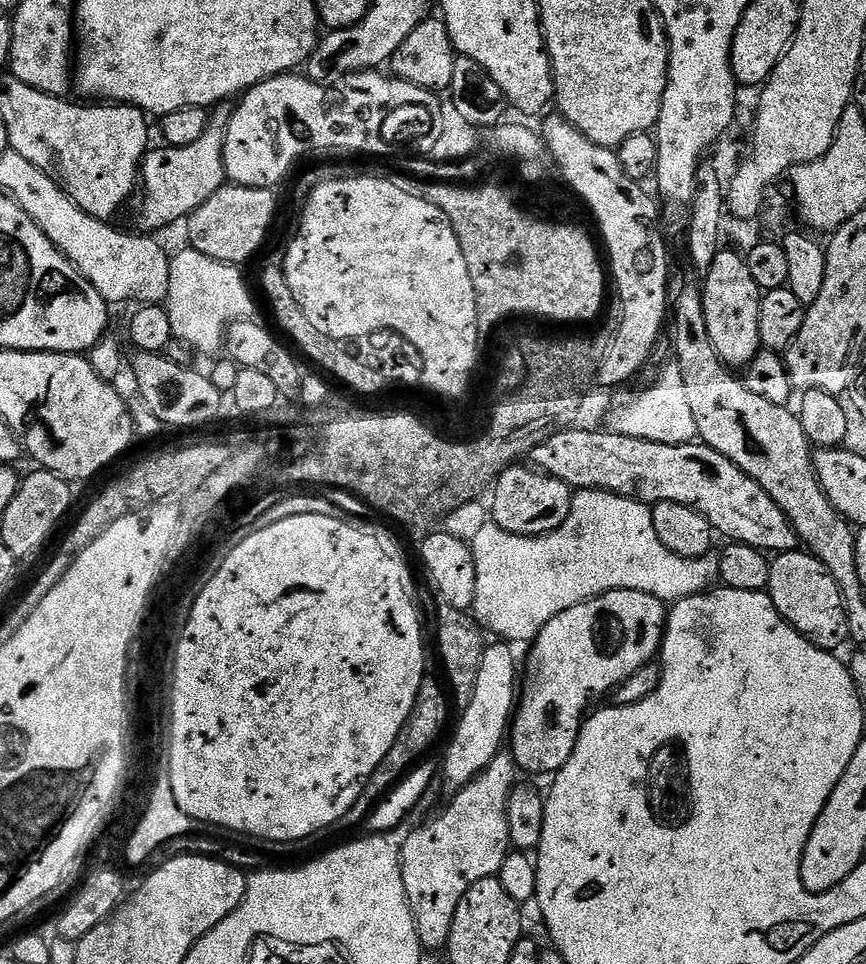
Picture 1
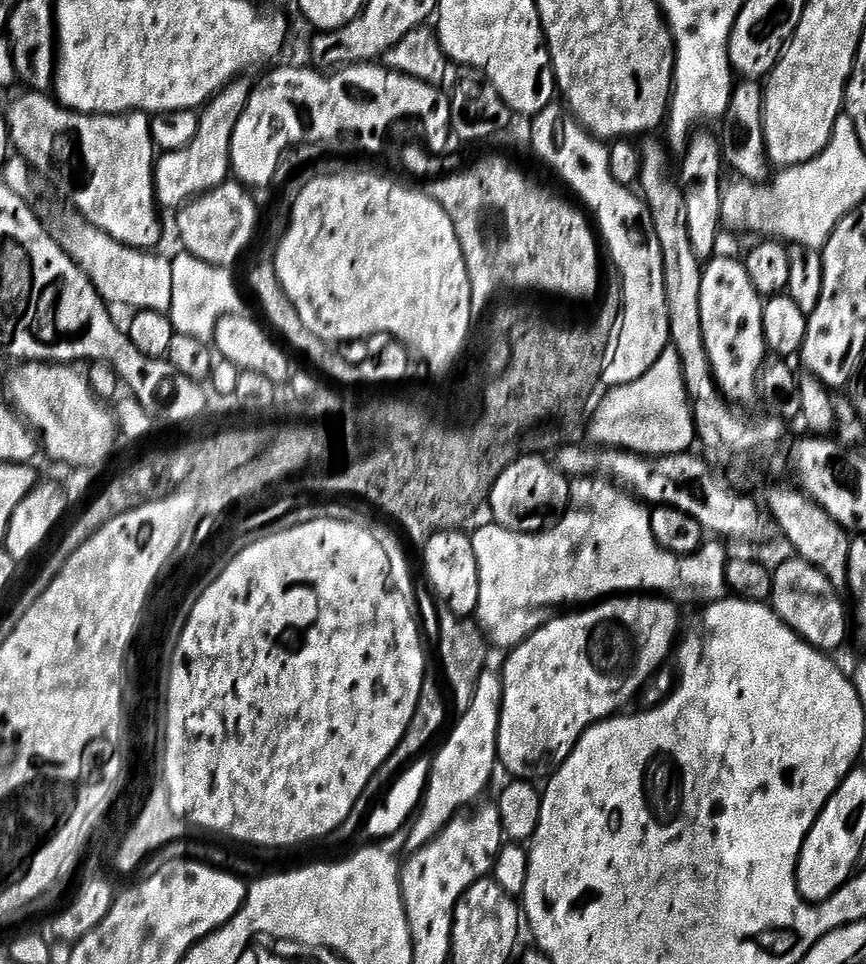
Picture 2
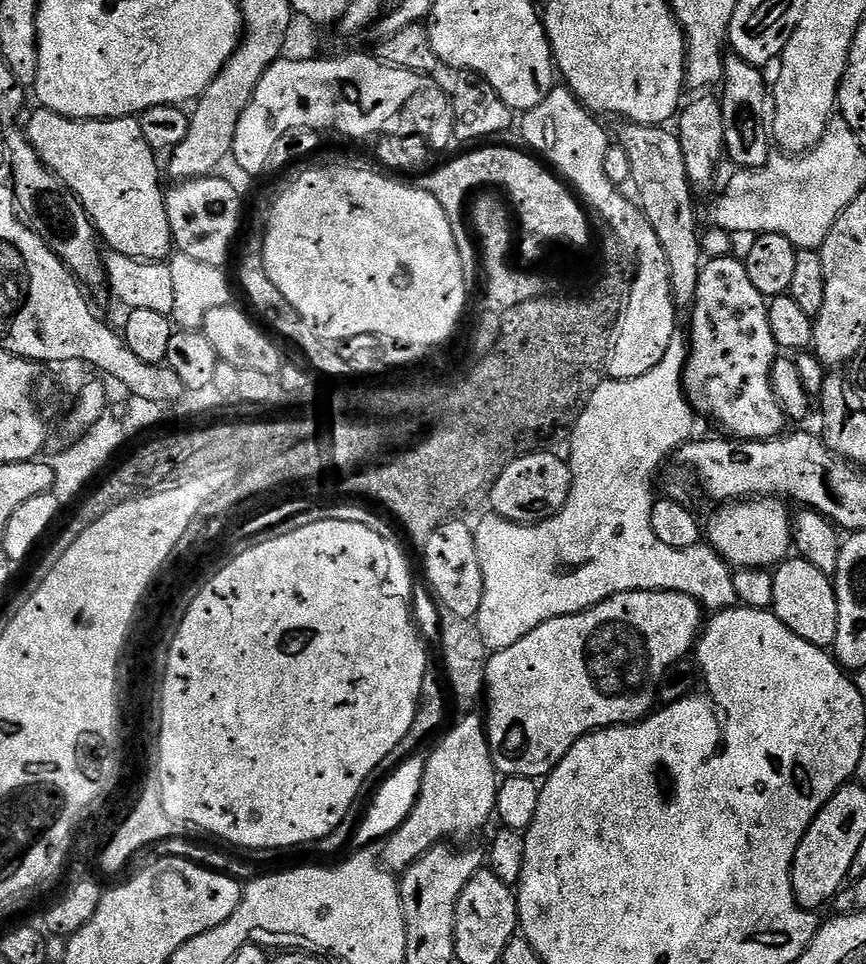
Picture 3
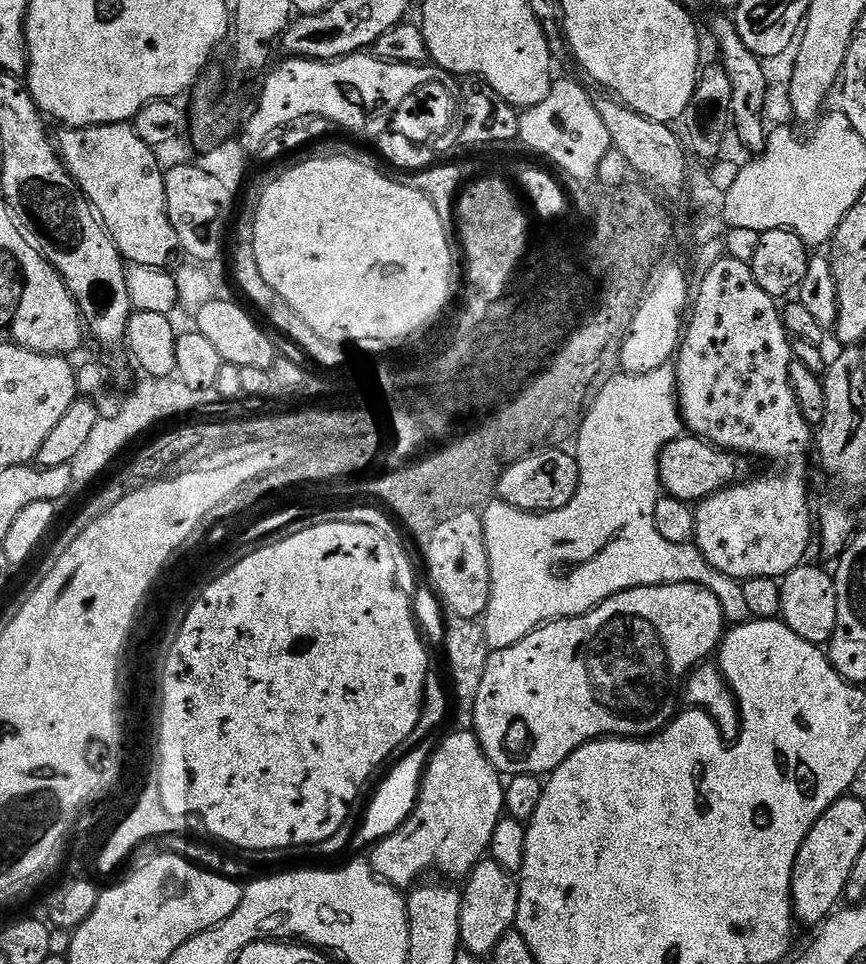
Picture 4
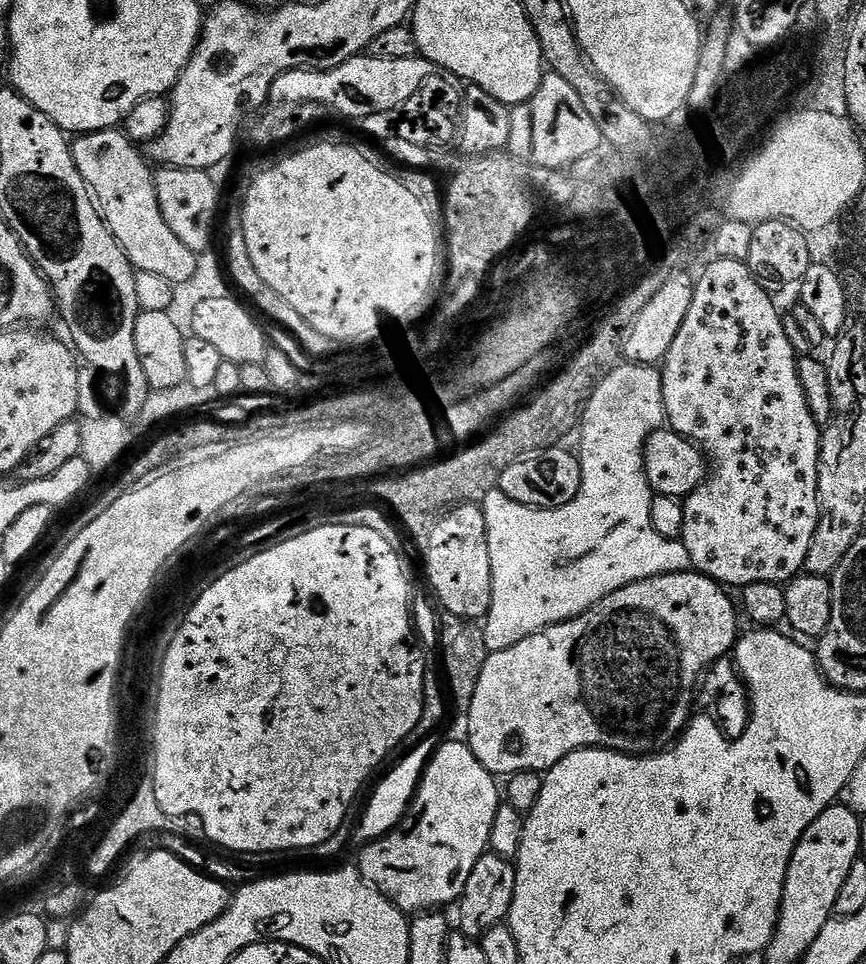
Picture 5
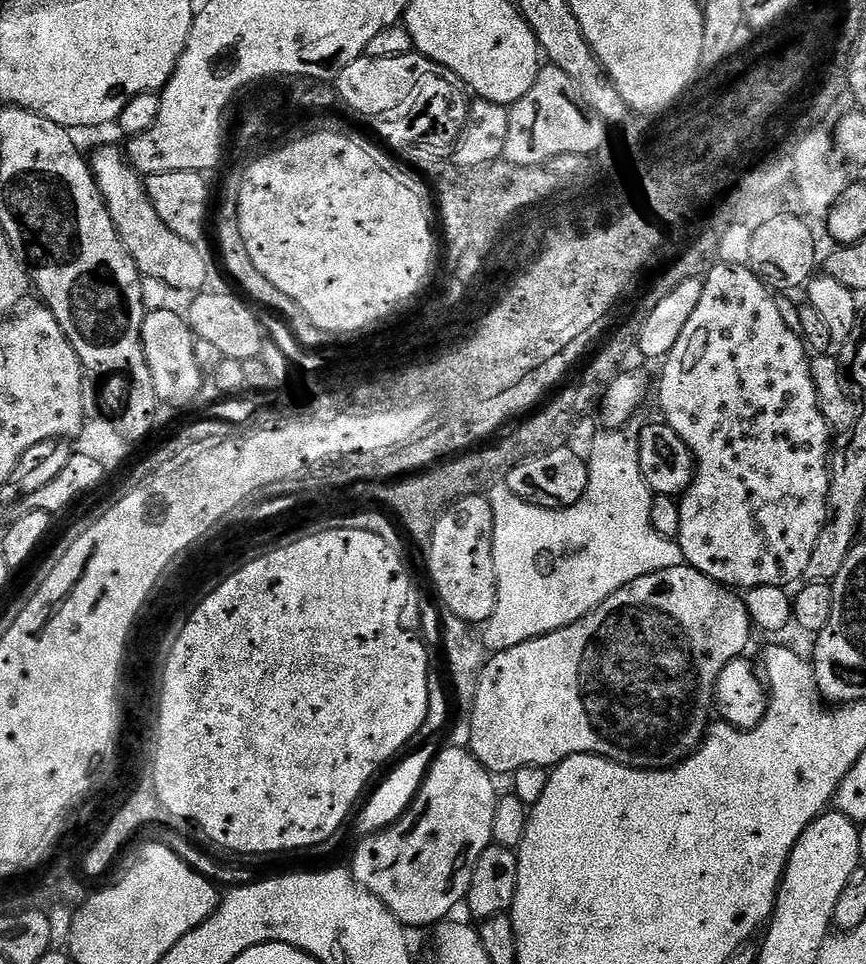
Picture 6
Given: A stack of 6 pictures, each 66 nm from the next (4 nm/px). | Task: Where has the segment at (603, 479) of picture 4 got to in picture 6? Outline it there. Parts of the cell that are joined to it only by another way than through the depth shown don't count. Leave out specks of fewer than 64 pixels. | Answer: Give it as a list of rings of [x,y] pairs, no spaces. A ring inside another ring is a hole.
[[[600,430],[600,433],[593,438],[592,449],[586,452],[588,462],[586,494],[582,494],[582,498],[574,506],[569,508],[543,508],[537,504],[531,504],[522,498],[518,498],[518,494],[514,494],[509,490],[507,483],[504,482],[497,482],[488,489],[486,495],[494,514],[492,553],[494,554],[494,570],[496,571],[496,605],[494,606],[494,614],[482,628],[482,639],[485,649],[489,653],[505,652],[527,640],[545,636],[554,630],[562,630],[566,626],[578,622],[586,614],[590,614],[599,604],[606,602],[606,598],[610,598],[610,594],[614,594],[622,586],[626,586],[646,574],[654,574],[658,570],[666,570],[684,563],[684,555],[679,543],[676,540],[662,538],[662,534],[658,534],[658,530],[654,530],[654,526],[650,522],[650,506],[652,505],[654,493],[649,490],[642,474],[642,466],[638,458],[639,439],[635,435],[627,436],[626,433],[627,431],[624,430]]]

